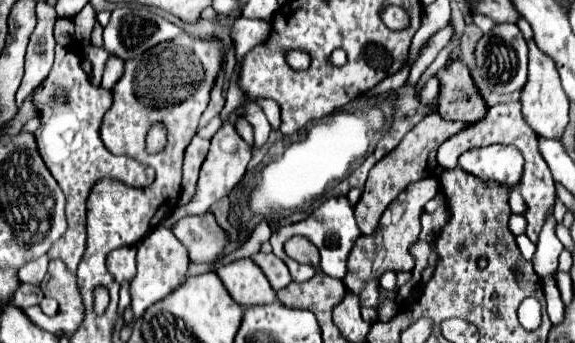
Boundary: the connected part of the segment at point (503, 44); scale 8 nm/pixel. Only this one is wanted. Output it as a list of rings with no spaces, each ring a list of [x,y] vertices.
[[[497,24],[489,34],[481,36],[475,46],[475,66],[479,74],[485,74],[485,82],[491,92],[511,94],[521,90],[527,82],[527,42],[515,24]]]

